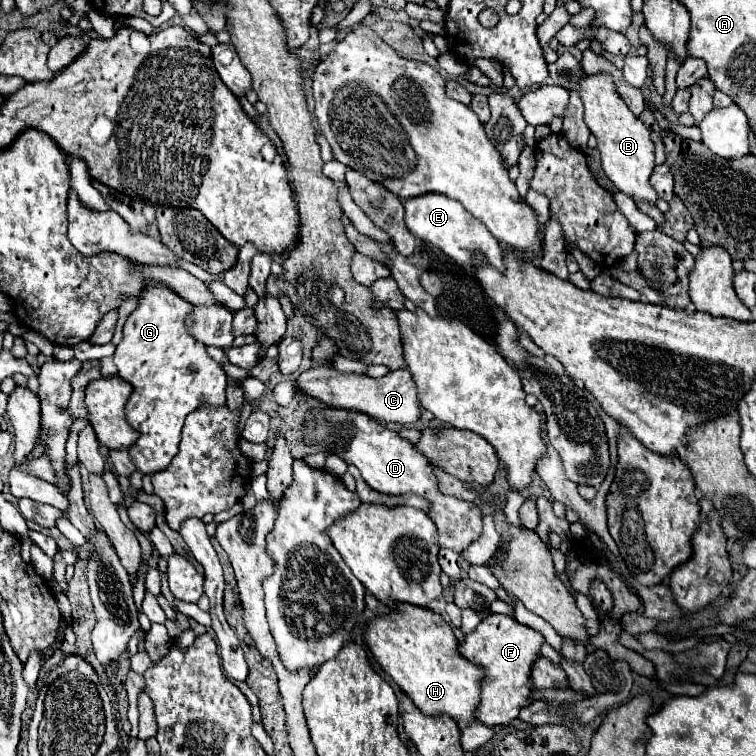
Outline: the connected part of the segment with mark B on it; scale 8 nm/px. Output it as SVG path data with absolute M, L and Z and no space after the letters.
M606 73L584 77L576 91L582 95L584 101L584 121L598 139L598 151L602 155L602 169L606 177L616 185L616 189L620 189L634 201L646 201L650 205L656 205L660 197L658 193L654 193L654 187L650 185L650 173L656 165L654 143L650 139L650 131L646 129L646 125L626 107L612 83L612 77Z

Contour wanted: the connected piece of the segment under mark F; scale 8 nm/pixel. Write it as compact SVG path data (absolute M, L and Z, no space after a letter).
M492 613L484 617L474 633L466 635L460 643L460 655L472 663L478 663L486 671L486 685L482 687L482 703L478 707L478 721L484 725L508 725L518 719L524 705L532 705L530 693L530 673L534 661L540 659L540 649L544 645L544 635L518 623L514 617Z

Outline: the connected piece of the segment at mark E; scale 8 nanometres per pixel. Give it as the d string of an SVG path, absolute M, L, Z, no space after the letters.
M426 193L422 197L410 197L404 201L404 209L406 209L406 227L410 229L412 235L416 235L418 239L422 239L428 245L438 247L440 251L444 251L450 259L454 259L458 265L476 265L470 257L474 251L480 251L486 261L490 261L490 265L494 265L496 269L504 269L502 265L502 249L496 241L496 237L478 221L474 219L458 201L440 195L440 193Z

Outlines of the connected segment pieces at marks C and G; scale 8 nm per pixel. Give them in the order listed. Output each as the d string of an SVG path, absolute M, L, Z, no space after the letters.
M316 367L316 369L304 371L298 379L282 381L272 389L274 401L282 407L290 405L290 401L294 399L296 393L310 395L310 397L314 397L314 399L318 399L330 407L360 411L360 413L366 413L366 415L380 419L380 421L396 421L396 423L418 421L420 401L416 397L416 385L414 385L410 371L406 367L396 369L396 371L392 371L380 379L372 379L368 375L342 375L336 369Z
M152 281L142 289L138 295L138 307L128 315L124 323L124 339L116 347L114 363L118 367L118 375L134 387L134 395L126 403L126 421L140 433L140 439L130 447L130 459L142 473L162 471L170 465L172 457L178 453L180 433L184 427L184 419L194 411L200 409L206 401L214 401L216 407L226 405L226 373L212 361L206 353L206 345L202 345L194 335L190 335L186 327L186 317L190 315L192 305L178 297L170 287Z

